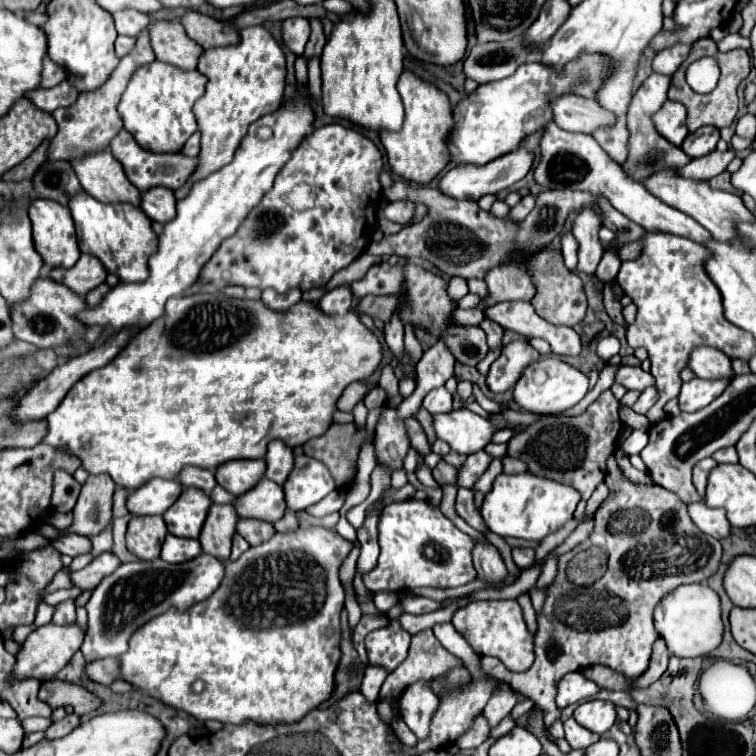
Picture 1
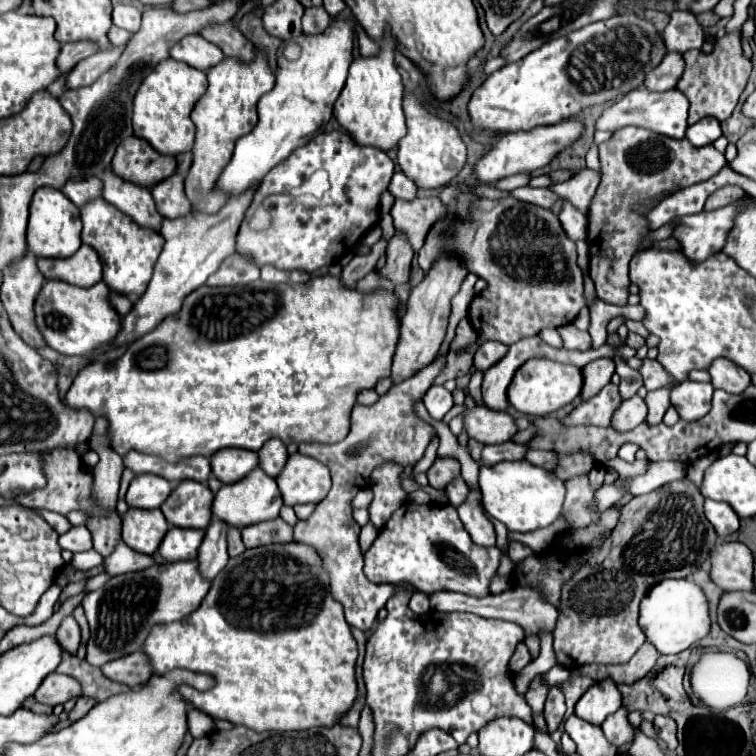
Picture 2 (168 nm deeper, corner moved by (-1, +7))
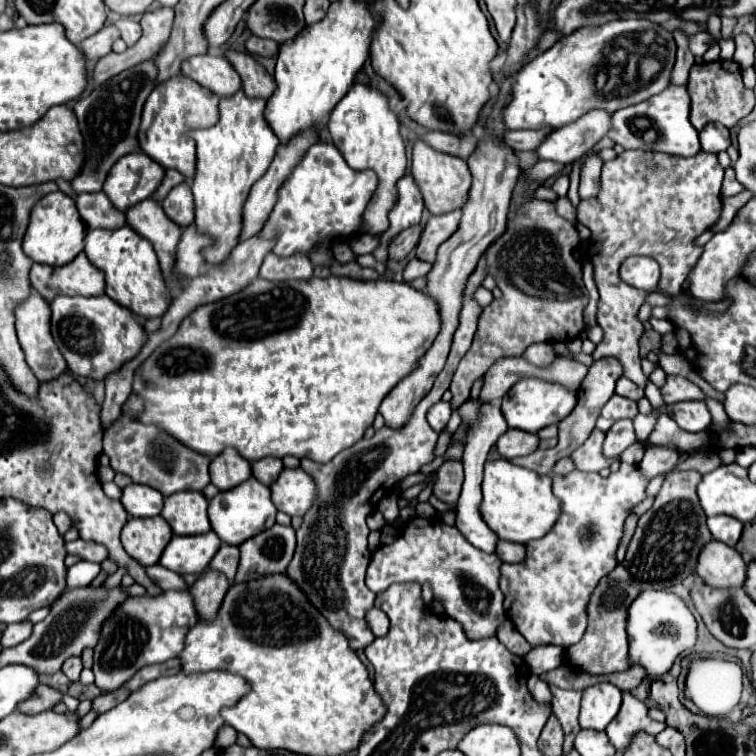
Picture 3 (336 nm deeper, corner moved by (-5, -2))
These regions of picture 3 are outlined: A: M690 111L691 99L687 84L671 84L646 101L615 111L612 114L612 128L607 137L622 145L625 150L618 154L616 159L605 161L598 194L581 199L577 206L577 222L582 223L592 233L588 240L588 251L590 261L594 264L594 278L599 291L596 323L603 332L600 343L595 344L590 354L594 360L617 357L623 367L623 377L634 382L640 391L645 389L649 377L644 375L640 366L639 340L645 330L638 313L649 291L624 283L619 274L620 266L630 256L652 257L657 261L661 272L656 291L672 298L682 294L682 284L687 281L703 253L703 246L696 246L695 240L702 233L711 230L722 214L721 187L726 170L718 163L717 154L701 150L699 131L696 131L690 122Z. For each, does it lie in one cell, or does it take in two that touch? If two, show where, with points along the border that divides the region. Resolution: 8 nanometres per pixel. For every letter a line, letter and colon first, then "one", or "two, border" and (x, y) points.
A: two, border (700, 149), (695, 155), (688, 157), (640, 149), (625, 150)

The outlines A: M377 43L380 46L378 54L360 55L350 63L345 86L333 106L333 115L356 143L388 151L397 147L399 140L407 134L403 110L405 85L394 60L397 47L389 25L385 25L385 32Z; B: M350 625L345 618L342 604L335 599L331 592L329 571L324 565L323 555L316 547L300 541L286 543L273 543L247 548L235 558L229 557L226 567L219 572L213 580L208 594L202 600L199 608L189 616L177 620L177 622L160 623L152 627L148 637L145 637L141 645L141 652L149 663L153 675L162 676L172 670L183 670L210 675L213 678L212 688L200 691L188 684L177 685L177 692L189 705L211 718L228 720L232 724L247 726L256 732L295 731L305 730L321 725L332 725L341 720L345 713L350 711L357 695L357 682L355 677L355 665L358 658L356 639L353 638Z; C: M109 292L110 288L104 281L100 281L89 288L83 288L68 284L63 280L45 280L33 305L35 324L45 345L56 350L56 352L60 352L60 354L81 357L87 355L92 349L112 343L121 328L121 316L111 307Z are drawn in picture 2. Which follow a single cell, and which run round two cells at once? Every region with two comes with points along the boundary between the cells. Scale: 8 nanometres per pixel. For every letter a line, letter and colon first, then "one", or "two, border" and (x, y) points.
A: one
B: one
C: one

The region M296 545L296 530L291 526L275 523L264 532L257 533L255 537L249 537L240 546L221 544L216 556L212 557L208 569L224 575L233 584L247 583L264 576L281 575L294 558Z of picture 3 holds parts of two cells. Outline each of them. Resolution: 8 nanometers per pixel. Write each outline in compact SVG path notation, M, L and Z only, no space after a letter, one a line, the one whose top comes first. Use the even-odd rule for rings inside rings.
M275 523L239 546L240 562L233 584L285 573L296 552L296 530Z
M221 544L215 557L212 557L208 569L217 571L233 582L240 562L239 546Z

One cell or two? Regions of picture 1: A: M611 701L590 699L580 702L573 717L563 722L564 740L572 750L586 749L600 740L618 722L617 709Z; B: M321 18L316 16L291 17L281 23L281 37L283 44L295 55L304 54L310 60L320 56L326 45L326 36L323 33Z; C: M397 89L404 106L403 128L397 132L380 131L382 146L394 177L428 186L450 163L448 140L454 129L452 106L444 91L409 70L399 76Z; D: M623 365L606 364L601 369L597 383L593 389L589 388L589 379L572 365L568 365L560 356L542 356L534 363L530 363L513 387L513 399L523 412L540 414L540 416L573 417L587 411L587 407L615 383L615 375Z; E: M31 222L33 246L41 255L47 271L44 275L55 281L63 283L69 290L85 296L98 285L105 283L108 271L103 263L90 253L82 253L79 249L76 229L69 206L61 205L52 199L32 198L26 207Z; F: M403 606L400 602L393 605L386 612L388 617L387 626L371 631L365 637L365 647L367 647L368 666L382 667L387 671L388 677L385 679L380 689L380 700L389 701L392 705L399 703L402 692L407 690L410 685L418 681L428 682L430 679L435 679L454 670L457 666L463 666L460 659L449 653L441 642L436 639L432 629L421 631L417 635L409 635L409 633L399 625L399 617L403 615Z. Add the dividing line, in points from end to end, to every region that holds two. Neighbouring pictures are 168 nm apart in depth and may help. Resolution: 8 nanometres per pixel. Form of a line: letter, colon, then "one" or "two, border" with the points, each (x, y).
A: two, border (573, 716), (583, 726), (592, 730), (600, 737)
B: two, border (308, 18), (310, 32), (304, 46), (304, 53)
C: one
D: two, border (590, 389), (574, 405), (553, 414)
E: two, border (82, 253), (69, 267), (50, 267), (47, 269)
F: two, border (412, 637), (409, 641), (406, 657), (388, 674)

